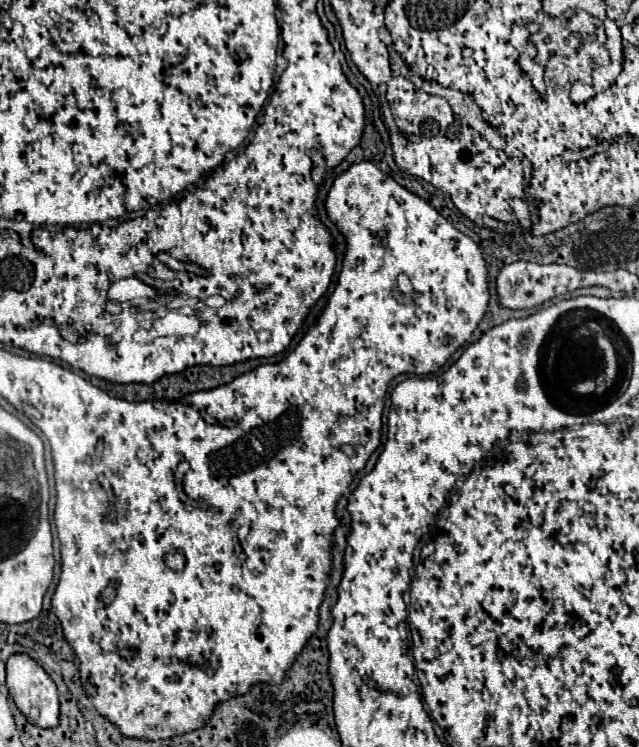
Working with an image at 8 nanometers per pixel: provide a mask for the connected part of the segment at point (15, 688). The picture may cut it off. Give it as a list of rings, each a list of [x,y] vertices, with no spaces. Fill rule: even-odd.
[[[15,654],[7,660],[7,688],[9,688],[9,696],[31,724],[39,728],[55,728],[59,724],[57,686],[49,678],[49,674],[27,654]]]

